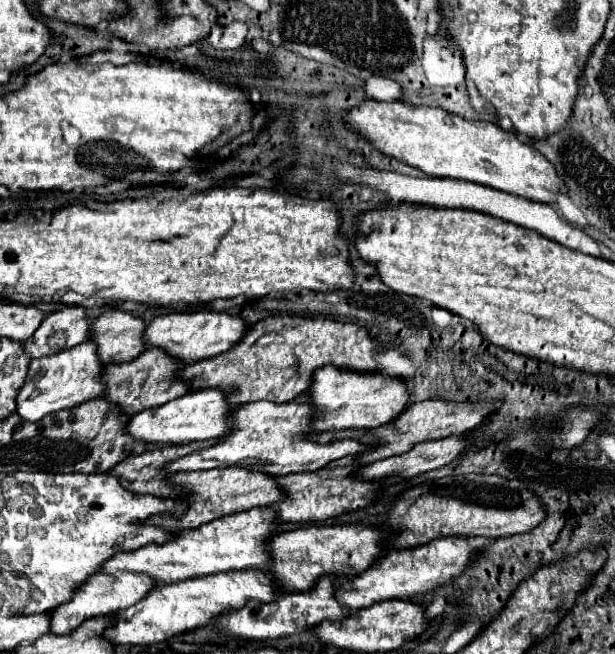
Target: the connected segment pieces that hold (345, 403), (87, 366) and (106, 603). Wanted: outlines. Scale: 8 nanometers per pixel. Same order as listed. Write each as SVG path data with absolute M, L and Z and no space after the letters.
M324 366L314 372L310 390L310 402L316 406L316 420L312 428L324 430L346 430L346 428L378 428L394 422L402 410L406 410L410 392L402 378L390 378L378 372L358 372L358 370L338 370L336 366Z
M90 340L70 350L62 350L60 354L32 360L26 384L18 392L18 398L16 398L16 404L18 404L16 412L28 422L38 422L46 414L66 410L66 408L76 408L88 400L100 398L102 396L102 370L104 370L104 364L98 358L96 344Z
M122 572L118 576L112 576L112 574L94 574L82 586L82 590L78 590L74 594L74 598L70 602L58 606L52 612L50 632L52 634L70 634L70 630L76 630L84 620L124 610L124 606L132 606L134 602L142 600L154 588L158 588L158 584L150 576L146 576L146 574L132 574L132 572Z

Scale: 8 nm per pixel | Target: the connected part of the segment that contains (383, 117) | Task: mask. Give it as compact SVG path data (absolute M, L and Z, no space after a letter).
M366 98L362 106L352 108L346 114L346 122L360 134L366 136L374 148L378 148L382 154L392 156L400 162L406 162L414 168L420 168L422 172L430 176L448 176L458 178L474 184L482 184L494 190L502 190L514 196L522 196L536 202L554 202L556 194L566 192L564 182L558 178L554 166L546 162L542 154L538 154L536 148L522 142L512 130L504 130L492 122L480 122L480 120L466 120L460 116L454 116L442 108L430 108L430 106L412 106L406 102L378 102Z

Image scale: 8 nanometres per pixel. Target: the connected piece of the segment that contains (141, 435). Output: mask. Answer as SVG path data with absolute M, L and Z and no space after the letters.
M190 390L182 398L176 398L164 406L144 410L128 422L128 432L142 442L168 442L168 444L184 444L194 440L210 440L222 438L230 426L226 426L226 414L230 414L232 406L226 402L222 390Z

